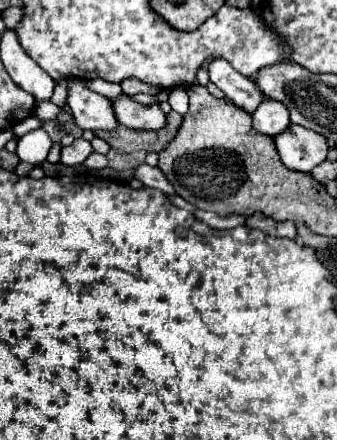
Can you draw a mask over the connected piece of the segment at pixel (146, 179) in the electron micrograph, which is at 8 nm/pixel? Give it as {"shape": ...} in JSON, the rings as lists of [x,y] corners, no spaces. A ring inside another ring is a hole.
{"shape":[[[139,165],[139,167],[135,169],[135,177],[137,177],[145,187],[155,187],[155,189],[163,191],[165,195],[175,195],[175,189],[171,187],[171,183],[167,183],[167,177],[163,175],[163,171],[159,171],[159,167]]]}

